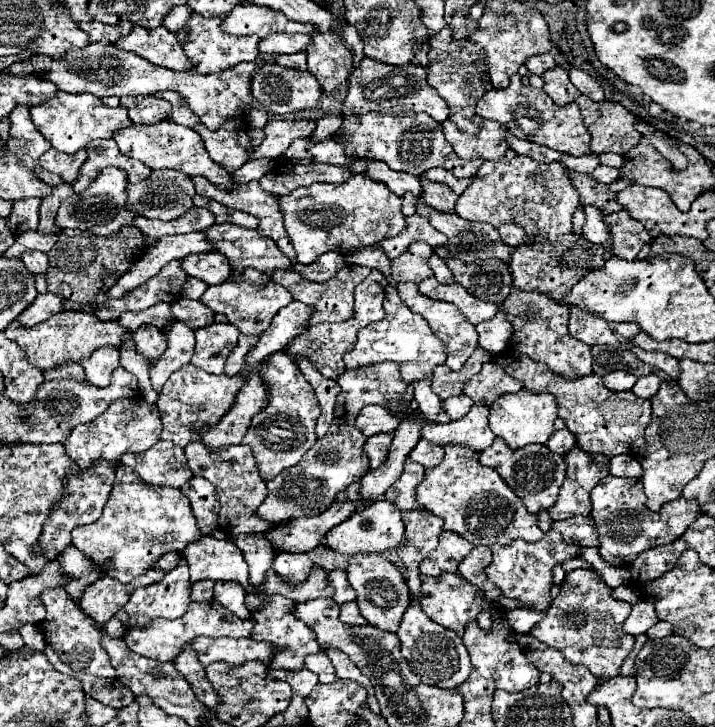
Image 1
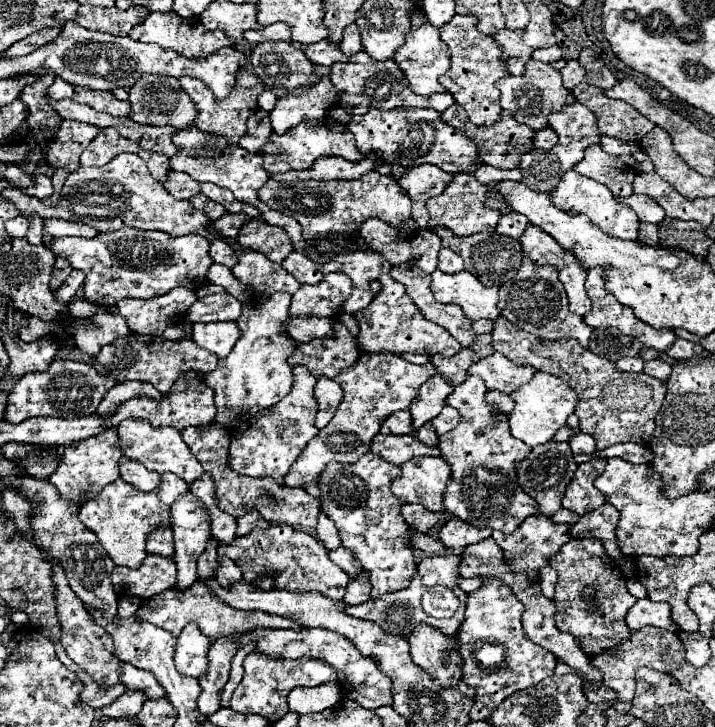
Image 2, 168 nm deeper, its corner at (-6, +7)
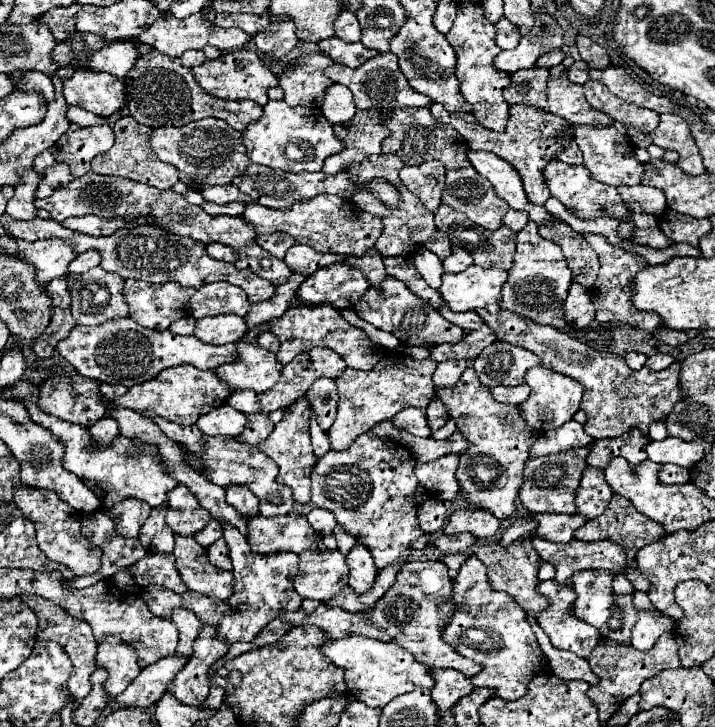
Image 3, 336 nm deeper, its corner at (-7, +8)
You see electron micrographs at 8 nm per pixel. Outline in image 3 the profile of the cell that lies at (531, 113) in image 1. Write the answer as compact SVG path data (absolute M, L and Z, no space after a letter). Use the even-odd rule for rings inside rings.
M532 68L532 70L514 72L512 84L504 92L504 100L508 104L526 104L526 106L544 110L548 78L550 78L548 68Z

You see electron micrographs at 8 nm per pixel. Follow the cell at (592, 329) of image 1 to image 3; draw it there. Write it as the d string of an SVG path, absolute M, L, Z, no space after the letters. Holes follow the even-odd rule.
M588 234L586 240L600 258L600 272L598 272L598 278L596 278L594 286L590 288L590 298L592 298L594 306L596 306L596 320L598 322L626 322L626 324L632 324L636 328L642 328L644 332L654 334L662 326L660 318L654 316L654 312L636 310L634 304L630 302L632 280L634 280L636 272L640 270L640 264L646 264L646 262L640 256L632 254L632 252L612 248L602 236L590 236Z

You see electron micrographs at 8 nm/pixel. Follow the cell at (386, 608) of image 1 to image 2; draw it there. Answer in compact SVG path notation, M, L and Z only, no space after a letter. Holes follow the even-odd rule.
M367 451L355 465L331 461L317 481L321 511L337 525L343 547L353 551L361 561L361 567L369 573L373 599L407 587L417 569L411 545L407 545L407 533L411 529L401 515L405 503L391 493L391 481L395 481L395 477L399 477L399 465L383 461L383 457Z

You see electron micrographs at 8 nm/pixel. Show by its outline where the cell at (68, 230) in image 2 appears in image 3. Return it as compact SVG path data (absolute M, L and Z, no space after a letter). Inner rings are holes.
M80 216L80 218L68 218L62 222L64 228L84 232L90 236L108 236L116 232L116 228L122 228L122 220L100 220L98 216Z

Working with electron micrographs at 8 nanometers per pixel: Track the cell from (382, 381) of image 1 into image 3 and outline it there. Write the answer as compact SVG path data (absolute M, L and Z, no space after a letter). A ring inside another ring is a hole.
M408 354L386 356L368 372L346 368L344 374L336 380L340 402L338 402L336 422L328 430L330 448L332 450L350 448L358 436L366 434L374 424L382 420L394 418L406 406L426 408L434 396L434 390L432 390L434 370L436 370L434 360L416 360Z

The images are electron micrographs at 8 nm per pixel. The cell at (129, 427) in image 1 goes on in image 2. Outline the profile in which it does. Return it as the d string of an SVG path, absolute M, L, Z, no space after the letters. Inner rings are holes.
M123 381L123 383L117 383L115 387L111 387L107 391L107 395L103 397L103 401L99 403L97 413L101 417L107 417L107 415L111 415L115 411L117 405L121 405L123 401L127 401L127 399L131 399L135 395L141 395L141 393L149 395L153 399L161 399L161 393L155 391L155 387L151 387L147 383L141 383L141 381Z

